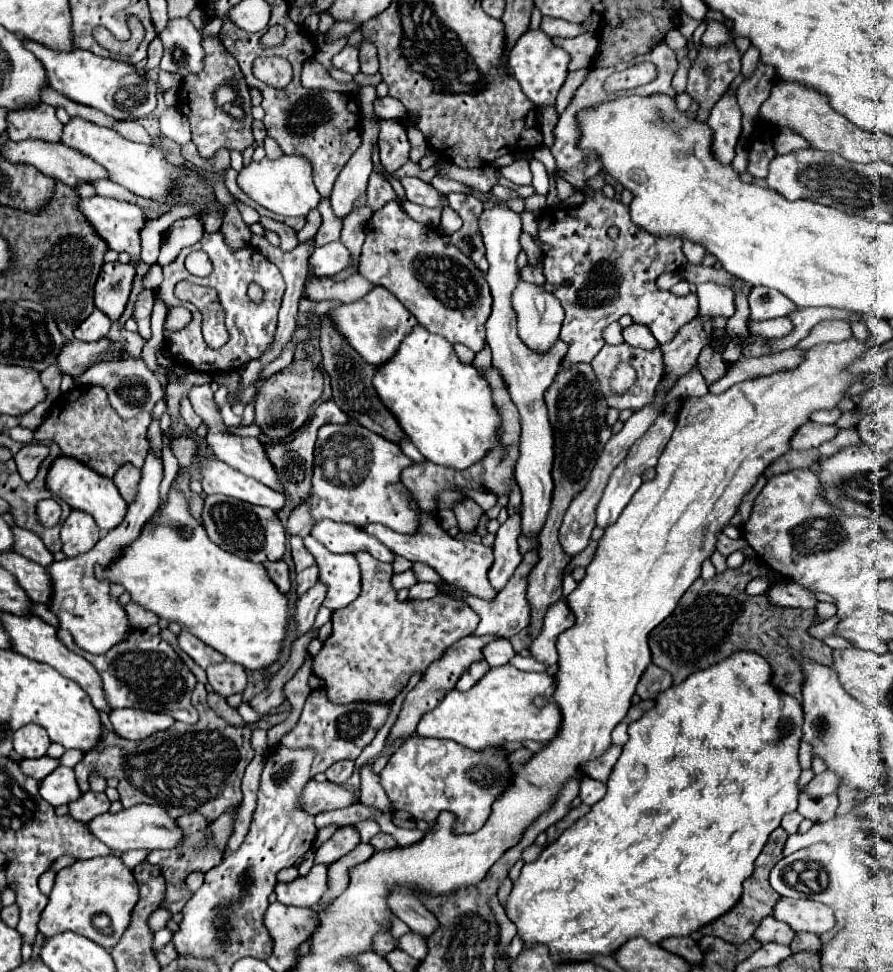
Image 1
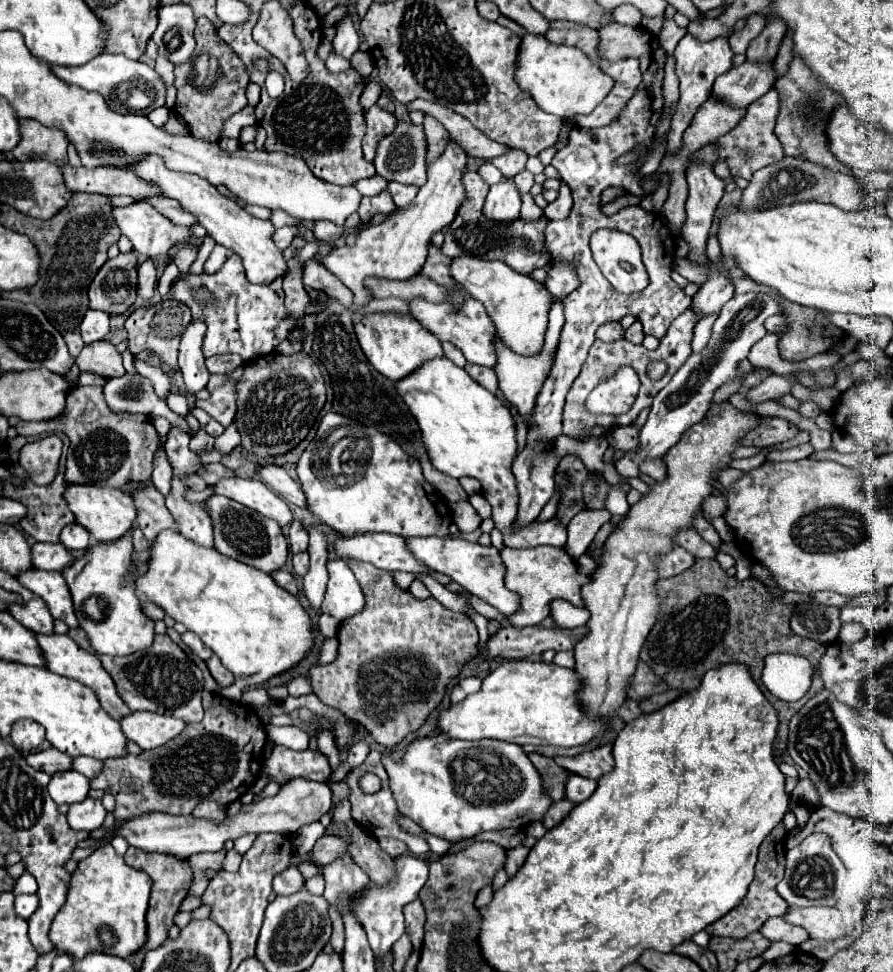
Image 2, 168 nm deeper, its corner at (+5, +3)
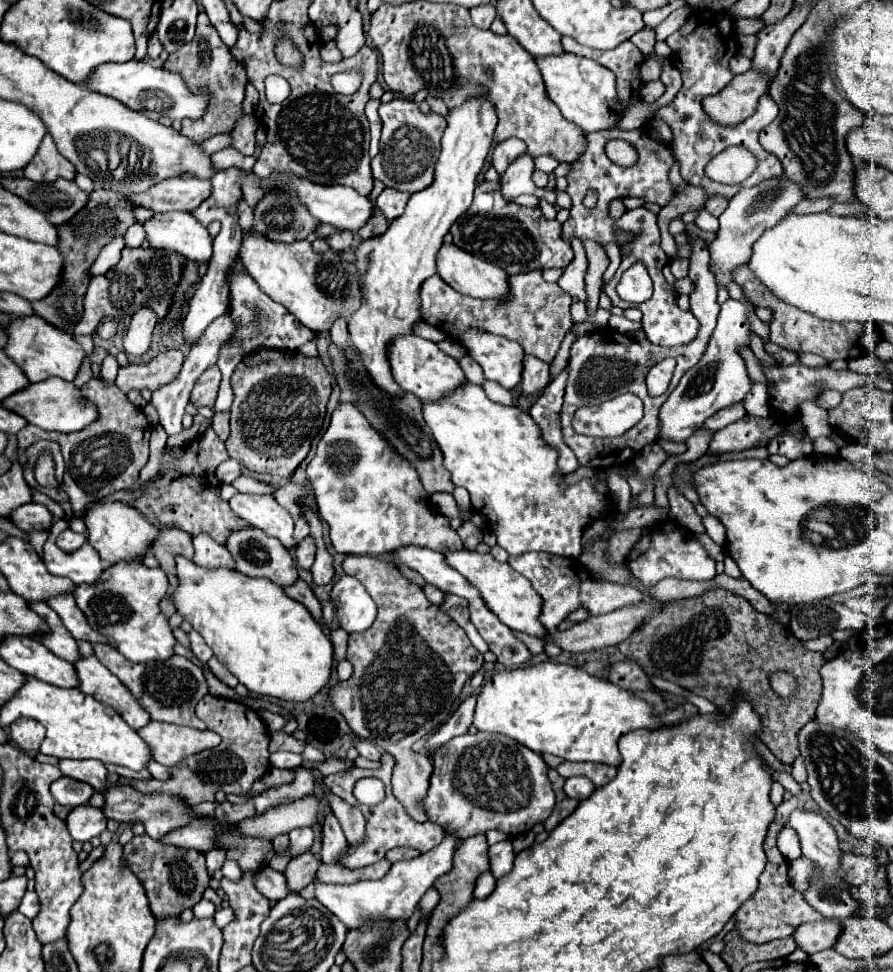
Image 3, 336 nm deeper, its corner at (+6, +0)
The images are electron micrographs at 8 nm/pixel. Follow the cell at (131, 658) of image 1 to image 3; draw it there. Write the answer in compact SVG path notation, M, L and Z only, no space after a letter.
M97 643L93 645L95 657L115 675L119 681L137 697L137 703L151 715L155 721L165 721L165 723L175 723L175 725L187 725L193 729L205 729L205 723L195 715L195 705L197 701L209 691L205 677L201 669L191 663L185 657L173 655L173 659L165 659L163 663L129 663L119 651L115 651L109 645Z

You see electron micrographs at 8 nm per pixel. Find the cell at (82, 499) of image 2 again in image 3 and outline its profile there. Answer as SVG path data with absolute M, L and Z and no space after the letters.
M121 501L89 503L83 521L87 527L87 541L107 565L113 565L117 561L139 561L157 537L157 527L153 527L135 507Z

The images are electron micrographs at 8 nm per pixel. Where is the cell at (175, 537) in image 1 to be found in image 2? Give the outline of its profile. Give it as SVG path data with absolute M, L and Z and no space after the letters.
M164 530L156 538L152 550L152 558L146 566L146 572L136 580L136 592L140 600L150 600L166 610L176 622L186 624L188 630L200 636L200 640L222 660L222 664L236 676L234 684L222 688L220 694L238 700L244 688L252 684L264 684L266 680L296 668L312 650L314 634L312 620L308 612L300 606L298 598L280 588L270 574L258 572L238 560L222 556L218 550L198 548L182 534Z

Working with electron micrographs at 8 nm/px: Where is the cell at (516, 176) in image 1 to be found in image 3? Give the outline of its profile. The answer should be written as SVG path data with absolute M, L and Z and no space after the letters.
M507 139L495 145L493 151L493 167L497 169L497 173L505 173L505 169L509 167L509 163L513 163L513 159L517 159L517 155L523 155L527 151L525 143L521 143L521 139Z

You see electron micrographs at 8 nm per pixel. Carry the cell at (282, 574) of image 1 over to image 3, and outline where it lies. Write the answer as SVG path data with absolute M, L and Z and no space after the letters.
M297 579L297 581L291 583L289 587L285 587L285 593L287 593L291 599L303 603L303 605L309 609L309 613L311 613L319 623L325 623L323 617L321 617L321 605L319 605L317 597L313 595L311 587L309 587L303 579Z

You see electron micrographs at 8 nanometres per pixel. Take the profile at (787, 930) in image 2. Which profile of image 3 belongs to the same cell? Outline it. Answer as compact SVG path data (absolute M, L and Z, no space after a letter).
M825 919L817 923L803 923L801 927L797 927L797 931L793 931L791 937L795 939L799 949L813 955L817 951L833 947L837 935L839 935L839 925L831 919Z

